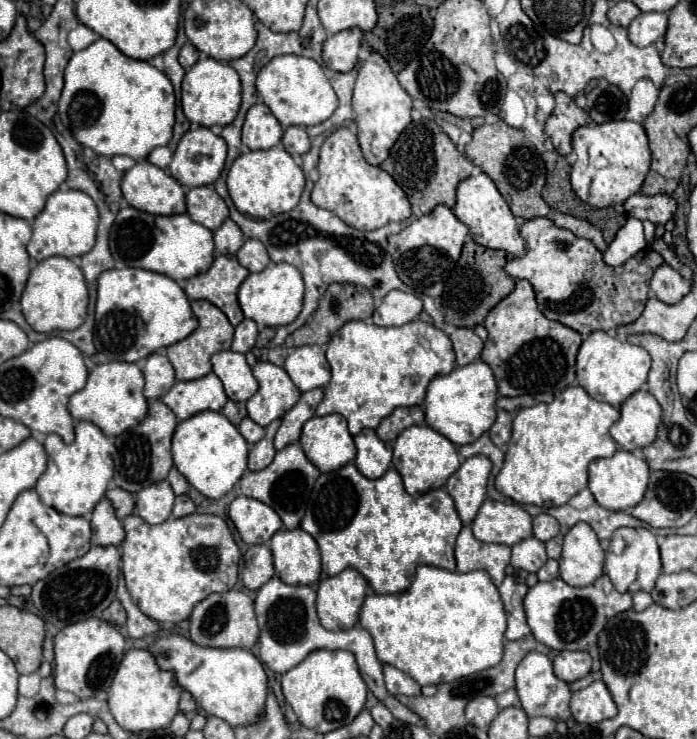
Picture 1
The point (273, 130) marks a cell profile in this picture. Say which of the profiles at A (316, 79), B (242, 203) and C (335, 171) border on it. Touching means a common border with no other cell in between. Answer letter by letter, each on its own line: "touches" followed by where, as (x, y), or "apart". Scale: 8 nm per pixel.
A: touches (271, 112)
B: touches (261, 149)
C: apart

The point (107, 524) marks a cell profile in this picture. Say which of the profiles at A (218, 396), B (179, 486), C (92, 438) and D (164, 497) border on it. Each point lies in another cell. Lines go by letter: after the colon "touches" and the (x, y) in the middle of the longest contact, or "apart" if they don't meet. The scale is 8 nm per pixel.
A: apart
B: apart
C: touches (96, 505)
D: apart

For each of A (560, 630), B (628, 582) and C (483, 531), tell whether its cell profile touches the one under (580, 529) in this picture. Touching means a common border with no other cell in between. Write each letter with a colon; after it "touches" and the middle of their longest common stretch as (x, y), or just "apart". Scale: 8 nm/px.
A: touches (581, 586)
B: touches (603, 561)
C: apart

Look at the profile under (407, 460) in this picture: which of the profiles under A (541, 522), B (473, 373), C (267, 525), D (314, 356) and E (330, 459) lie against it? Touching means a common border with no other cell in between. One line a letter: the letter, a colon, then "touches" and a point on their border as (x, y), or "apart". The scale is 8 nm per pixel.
A: apart
B: touches (442, 434)
C: apart
D: apart
E: apart

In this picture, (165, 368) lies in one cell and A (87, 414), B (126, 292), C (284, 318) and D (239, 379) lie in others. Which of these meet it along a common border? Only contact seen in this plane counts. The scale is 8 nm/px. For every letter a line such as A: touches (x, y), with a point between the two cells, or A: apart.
A: touches (144, 385)
B: touches (152, 353)
C: apart
D: apart

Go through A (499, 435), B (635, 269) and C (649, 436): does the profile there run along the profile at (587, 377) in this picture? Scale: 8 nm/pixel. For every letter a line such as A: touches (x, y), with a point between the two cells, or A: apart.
A: apart
B: touches (595, 330)
C: touches (628, 397)

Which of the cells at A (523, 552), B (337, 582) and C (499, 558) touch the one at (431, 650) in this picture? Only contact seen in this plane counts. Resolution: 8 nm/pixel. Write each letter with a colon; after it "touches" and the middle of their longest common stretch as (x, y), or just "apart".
A: apart
B: touches (361, 608)
C: touches (482, 570)

